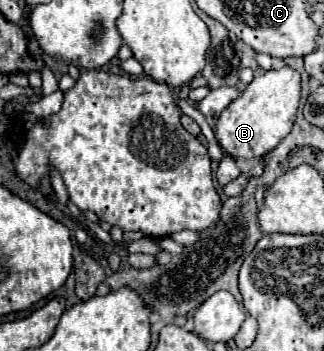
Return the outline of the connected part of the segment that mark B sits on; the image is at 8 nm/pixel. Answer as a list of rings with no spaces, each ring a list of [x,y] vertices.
[[[288,65],[256,73],[250,85],[234,99],[216,123],[216,139],[224,151],[242,159],[262,159],[290,133],[300,103],[300,73]]]

